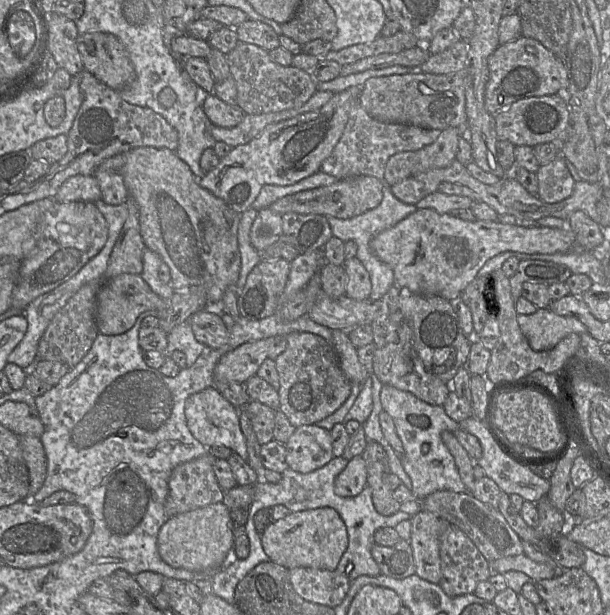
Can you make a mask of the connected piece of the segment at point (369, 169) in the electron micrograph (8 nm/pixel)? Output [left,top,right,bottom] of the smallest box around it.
[320,102,441,187]

